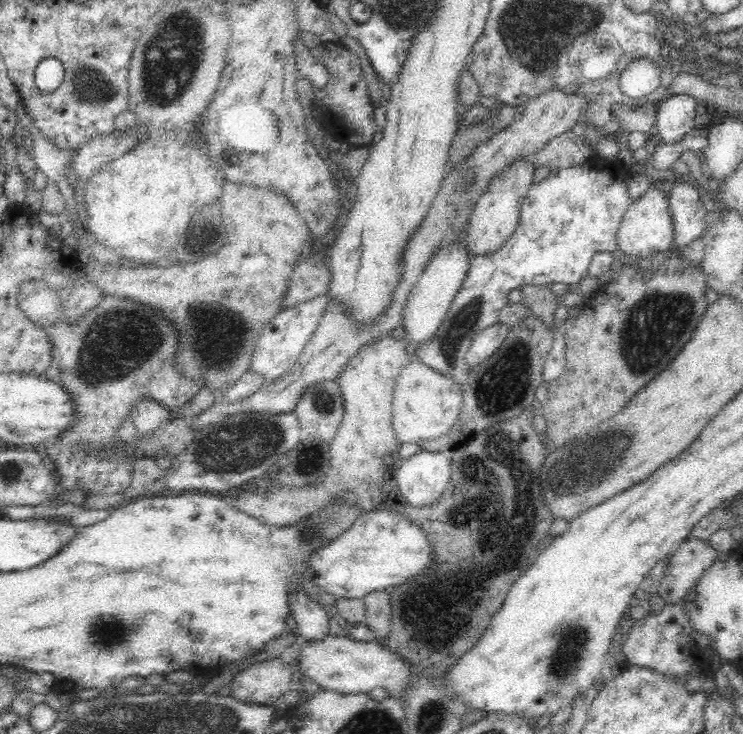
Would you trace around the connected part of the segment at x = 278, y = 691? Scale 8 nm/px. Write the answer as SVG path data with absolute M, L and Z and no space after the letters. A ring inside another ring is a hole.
M286 657L270 658L240 672L229 683L230 694L249 705L271 705L291 690L292 672Z

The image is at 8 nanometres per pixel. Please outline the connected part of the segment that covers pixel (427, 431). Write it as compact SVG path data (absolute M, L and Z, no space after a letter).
M410 362L403 366L402 376L398 376L392 396L392 427L399 445L403 443L424 443L427 439L446 434L456 422L463 405L460 385L438 371L420 362Z

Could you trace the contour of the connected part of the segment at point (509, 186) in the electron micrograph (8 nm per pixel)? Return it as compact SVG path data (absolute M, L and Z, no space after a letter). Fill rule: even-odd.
M526 158L518 159L498 173L486 187L486 192L478 198L475 209L469 218L466 232L462 236L468 256L489 255L502 248L518 226L521 208L528 195L535 168Z

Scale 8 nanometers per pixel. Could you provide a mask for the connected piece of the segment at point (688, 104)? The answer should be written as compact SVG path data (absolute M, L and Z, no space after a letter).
M680 94L657 102L653 135L662 143L677 143L695 127L696 105L699 102Z

